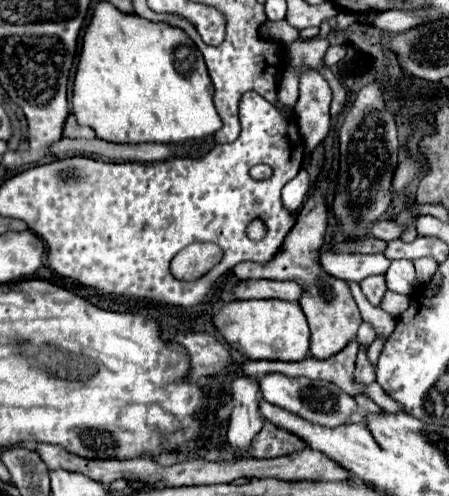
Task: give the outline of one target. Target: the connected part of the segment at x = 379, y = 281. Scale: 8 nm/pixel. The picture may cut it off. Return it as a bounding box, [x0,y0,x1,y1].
[360,276,388,306]

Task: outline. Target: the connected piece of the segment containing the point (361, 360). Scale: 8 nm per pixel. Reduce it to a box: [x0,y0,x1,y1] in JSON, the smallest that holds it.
[354,348,376,384]

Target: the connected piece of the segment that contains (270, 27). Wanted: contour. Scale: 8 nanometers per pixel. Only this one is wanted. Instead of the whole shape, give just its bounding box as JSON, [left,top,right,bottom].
[262,20,300,46]

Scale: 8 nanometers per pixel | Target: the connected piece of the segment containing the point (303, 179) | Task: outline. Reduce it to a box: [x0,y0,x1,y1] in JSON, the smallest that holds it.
[282,168,308,214]

